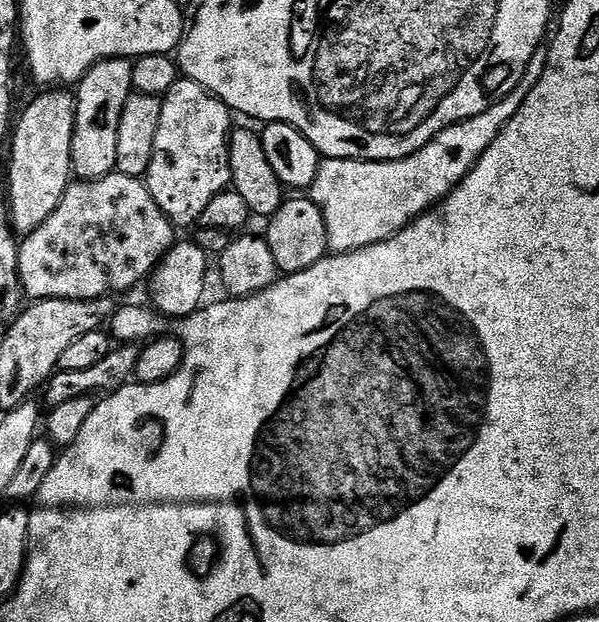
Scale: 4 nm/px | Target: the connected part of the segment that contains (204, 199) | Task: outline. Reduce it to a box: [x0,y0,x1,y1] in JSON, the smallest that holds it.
[145,79,233,226]

